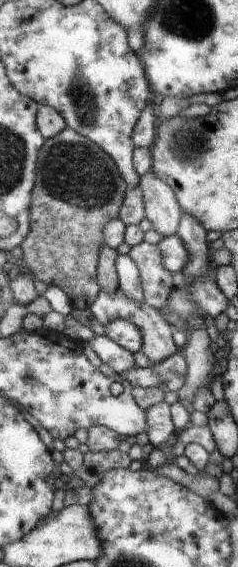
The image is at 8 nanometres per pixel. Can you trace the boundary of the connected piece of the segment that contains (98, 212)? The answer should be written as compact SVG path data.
M67 126L65 130L61 131L58 135L47 139L47 148L43 148L43 152L39 152L39 184L35 186L35 196L31 196L31 226L35 226L35 234L33 236L27 236L23 239L23 244L20 244L22 250L22 269L28 271L29 266L33 269L33 273L37 274L38 278L41 278L47 285L59 285L65 292L71 292L66 294L71 296L71 300L75 300L75 309L86 308L89 309L98 295L101 293L99 280L97 279L98 274L98 259L101 258L101 246L103 244L104 226L111 220L118 216L123 204L125 204L125 196L129 187L126 184L126 180L123 178L118 166L115 166L115 160L109 158L99 145L96 145L94 141L87 140L82 134L75 132L74 129Z

